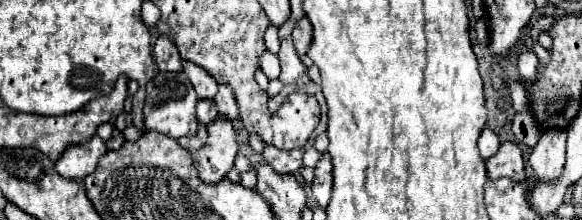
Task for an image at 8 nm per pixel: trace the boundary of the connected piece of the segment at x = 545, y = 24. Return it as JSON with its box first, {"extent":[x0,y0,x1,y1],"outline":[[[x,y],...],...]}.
{"extent":[530,16,555,41],"outline":[[[545,16],[537,21],[537,23],[531,28],[530,35],[534,41],[537,41],[539,35],[548,31],[553,25],[555,19],[551,16]]]}

